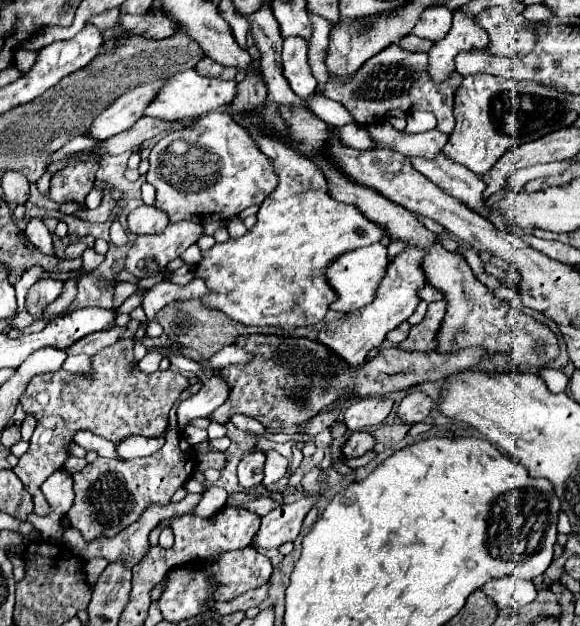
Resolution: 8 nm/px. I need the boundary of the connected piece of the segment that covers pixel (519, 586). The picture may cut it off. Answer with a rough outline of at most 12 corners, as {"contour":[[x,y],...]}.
{"contour":[[516,575],[490,579],[482,591],[500,607],[524,607],[536,585]]}

